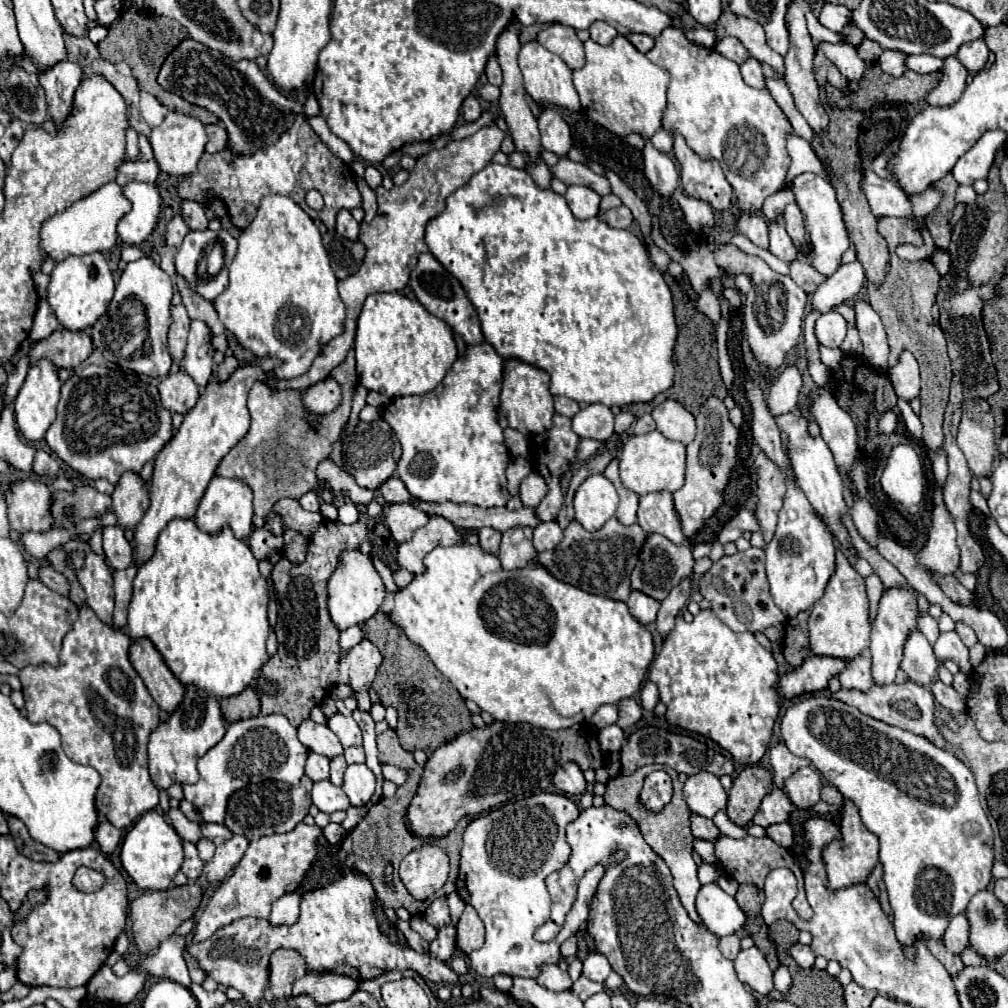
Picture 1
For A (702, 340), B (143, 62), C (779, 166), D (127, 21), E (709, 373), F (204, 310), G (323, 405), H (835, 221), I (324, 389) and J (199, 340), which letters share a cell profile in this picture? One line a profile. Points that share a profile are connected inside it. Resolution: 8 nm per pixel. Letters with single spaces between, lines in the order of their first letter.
A E
B D
C
F
G I
H
J

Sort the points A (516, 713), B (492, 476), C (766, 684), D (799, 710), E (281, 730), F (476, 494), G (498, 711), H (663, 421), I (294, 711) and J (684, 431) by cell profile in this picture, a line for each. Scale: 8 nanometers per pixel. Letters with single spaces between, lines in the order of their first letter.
A G
B F
C
D
E
H J
I

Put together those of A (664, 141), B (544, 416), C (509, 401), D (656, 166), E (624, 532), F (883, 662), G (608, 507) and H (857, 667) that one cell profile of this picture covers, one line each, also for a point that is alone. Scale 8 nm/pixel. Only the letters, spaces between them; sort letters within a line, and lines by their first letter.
A
B C
D
E
F
G
H

